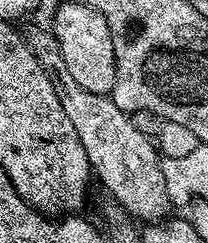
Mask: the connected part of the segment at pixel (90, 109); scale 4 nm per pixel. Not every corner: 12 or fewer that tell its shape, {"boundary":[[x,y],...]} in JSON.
{"boundary":[[49,27],[25,33],[90,171],[138,222],[171,211],[155,141],[72,78]]}

